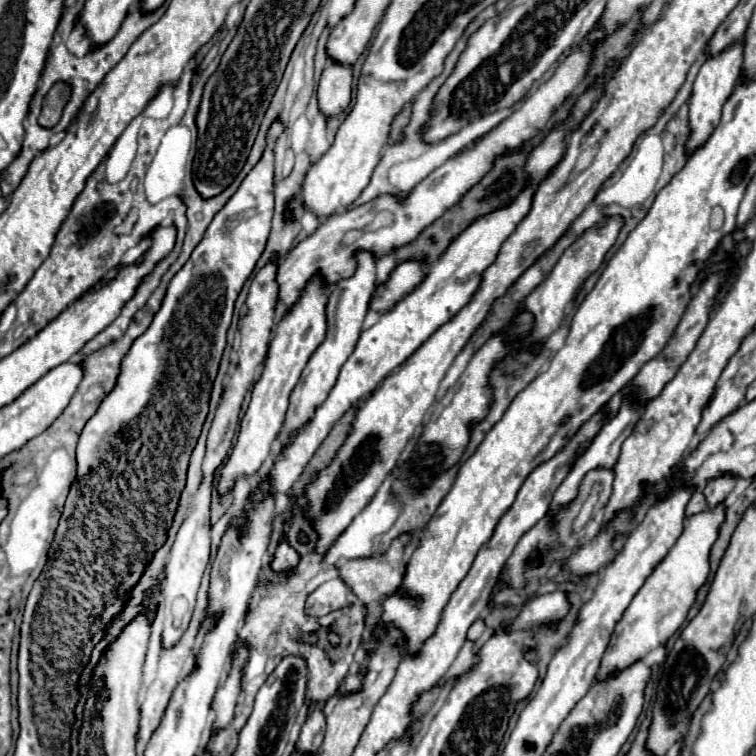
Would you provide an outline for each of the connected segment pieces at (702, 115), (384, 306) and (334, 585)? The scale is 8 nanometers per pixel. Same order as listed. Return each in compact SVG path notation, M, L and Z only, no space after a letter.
M737 43L729 49L725 49L723 53L719 55L713 55L709 57L695 83L693 83L693 93L689 97L689 123L691 123L691 143L687 143L687 147L691 147L691 155L703 147L703 143L709 139L709 135L713 133L713 129L719 125L719 119L721 119L721 109L725 105L725 101L729 99L731 91L735 89L737 85L737 79L739 79L739 73L741 73L741 63L743 63L743 43Z
M403 261L399 263L387 281L379 285L369 301L371 311L389 311L395 303L399 303L407 293L411 293L425 279L421 261Z
M341 579L327 581L327 583L323 583L319 589L315 589L315 591L309 595L307 605L305 605L305 613L307 613L307 615L321 617L321 615L327 615L327 613L331 613L331 611L349 607L349 605L351 605L351 601L347 599L349 591L351 591L351 589L349 589Z

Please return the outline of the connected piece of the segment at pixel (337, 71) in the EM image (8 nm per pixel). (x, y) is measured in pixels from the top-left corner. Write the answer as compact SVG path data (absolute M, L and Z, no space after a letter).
M327 61L317 87L317 99L321 113L329 119L347 109L351 101L351 67L343 67L335 61Z

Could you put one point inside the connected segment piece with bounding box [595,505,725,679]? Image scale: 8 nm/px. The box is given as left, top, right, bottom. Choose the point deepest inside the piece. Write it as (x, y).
(661, 607)

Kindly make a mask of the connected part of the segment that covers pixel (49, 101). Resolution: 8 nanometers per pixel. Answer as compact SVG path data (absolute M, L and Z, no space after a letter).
M57 81L49 89L49 93L45 95L45 99L43 99L43 109L41 109L41 115L39 115L39 125L43 125L43 127L57 125L59 119L61 119L63 107L65 107L65 103L67 103L69 97L71 97L69 83Z

